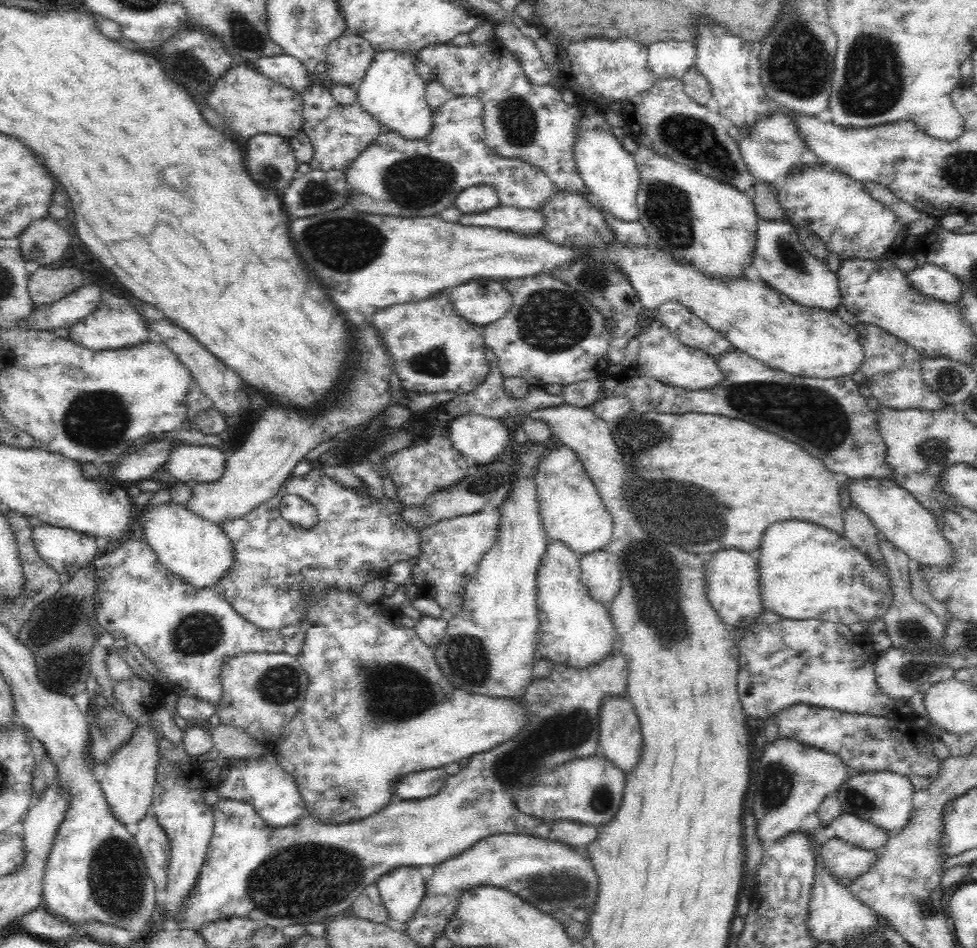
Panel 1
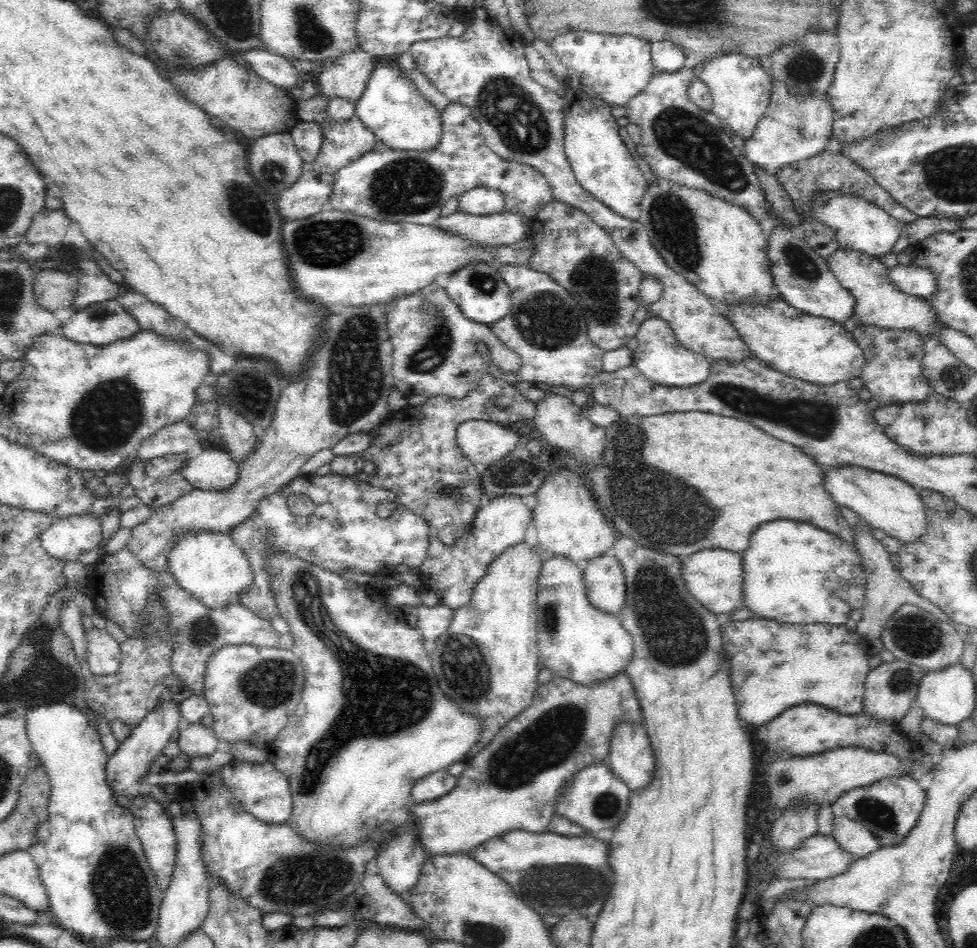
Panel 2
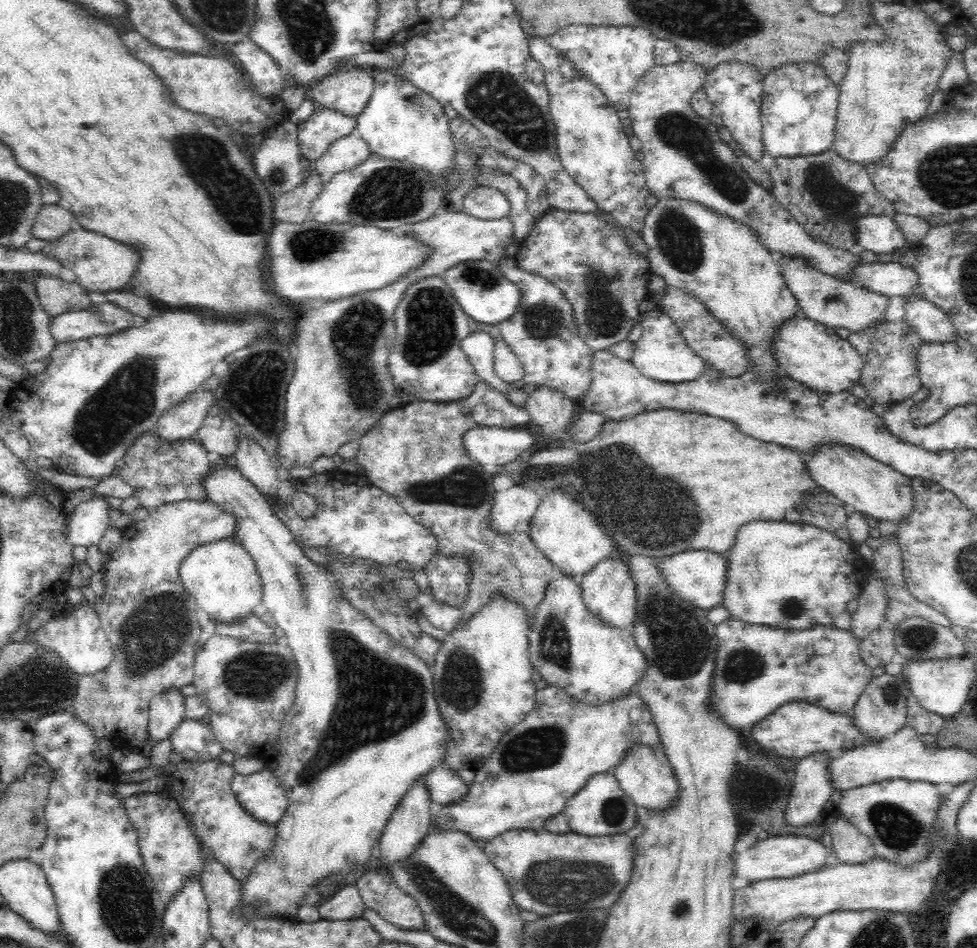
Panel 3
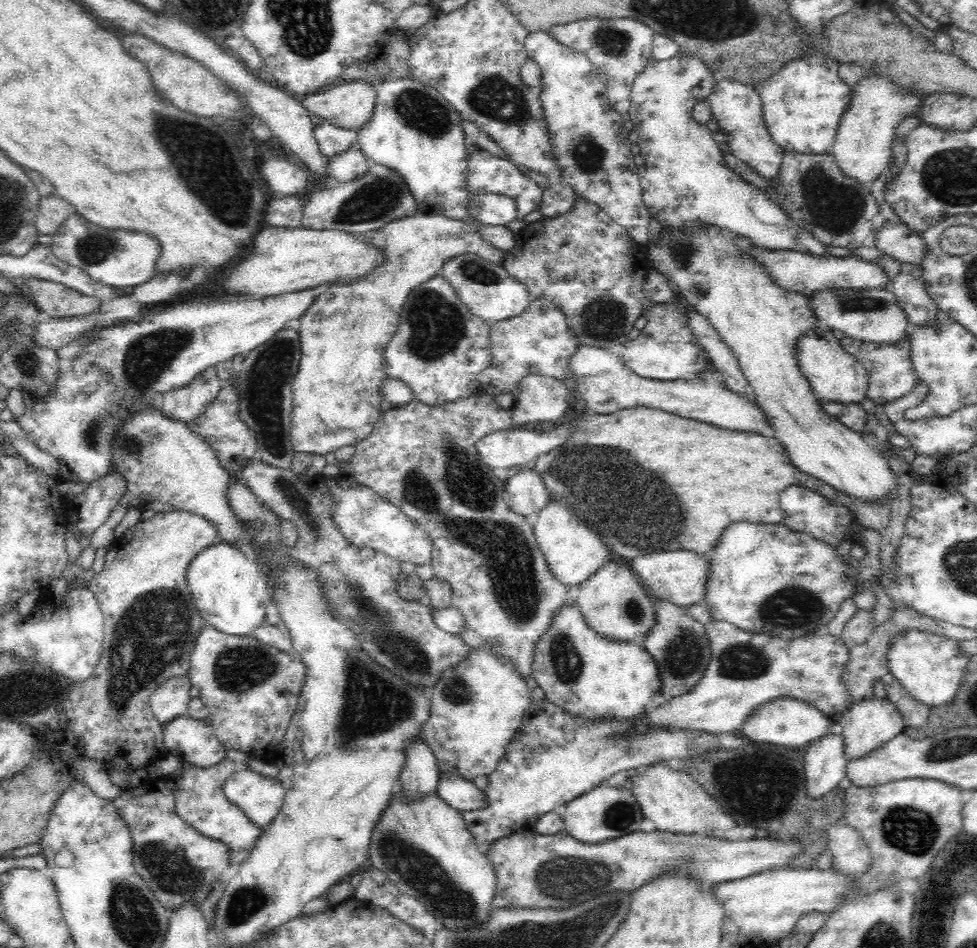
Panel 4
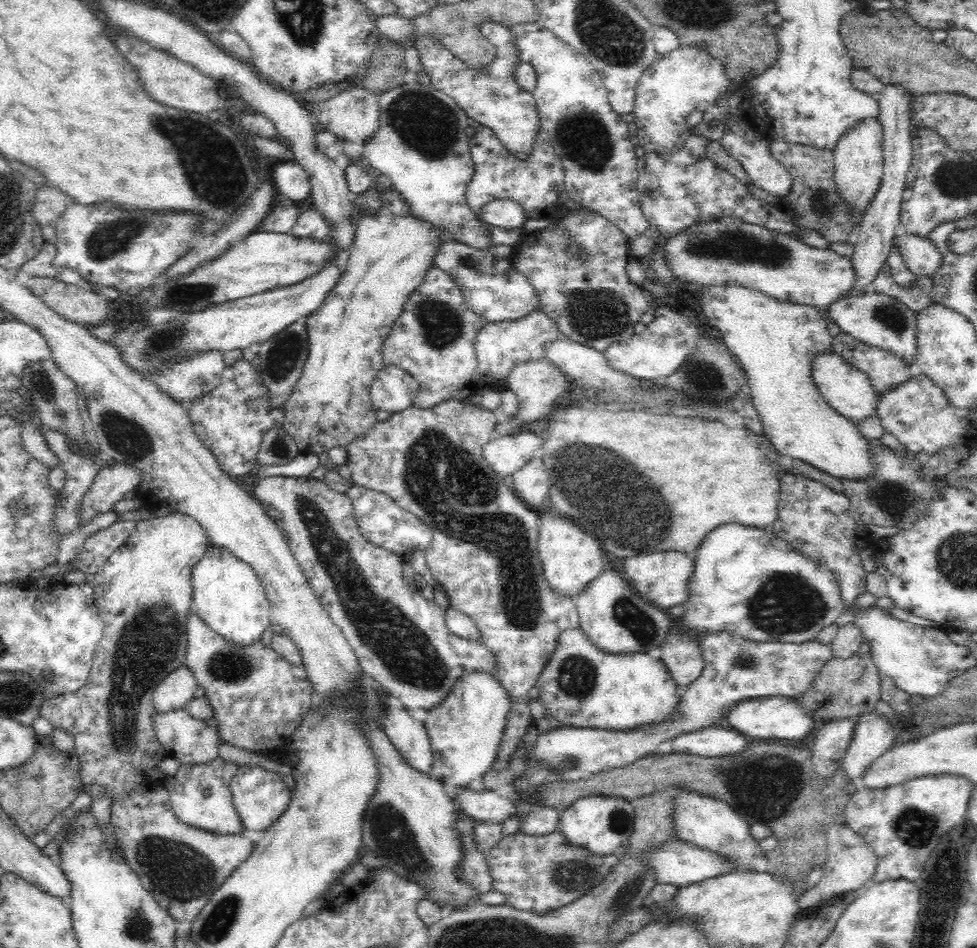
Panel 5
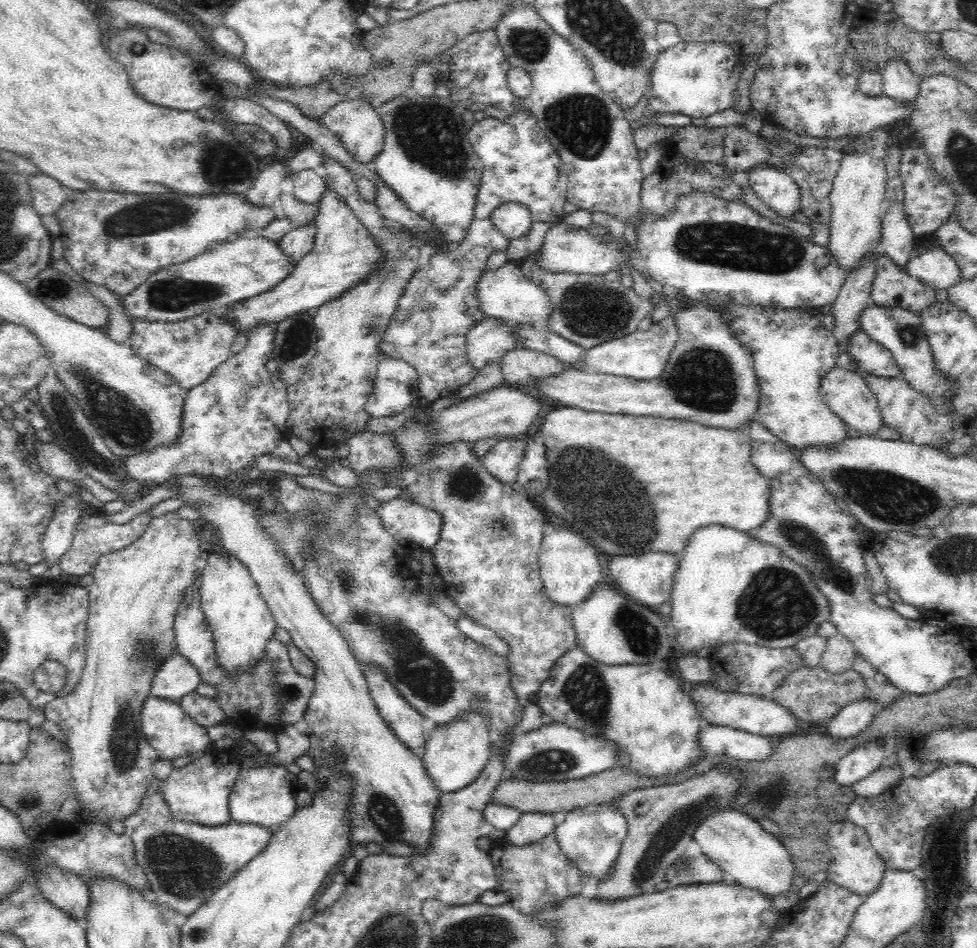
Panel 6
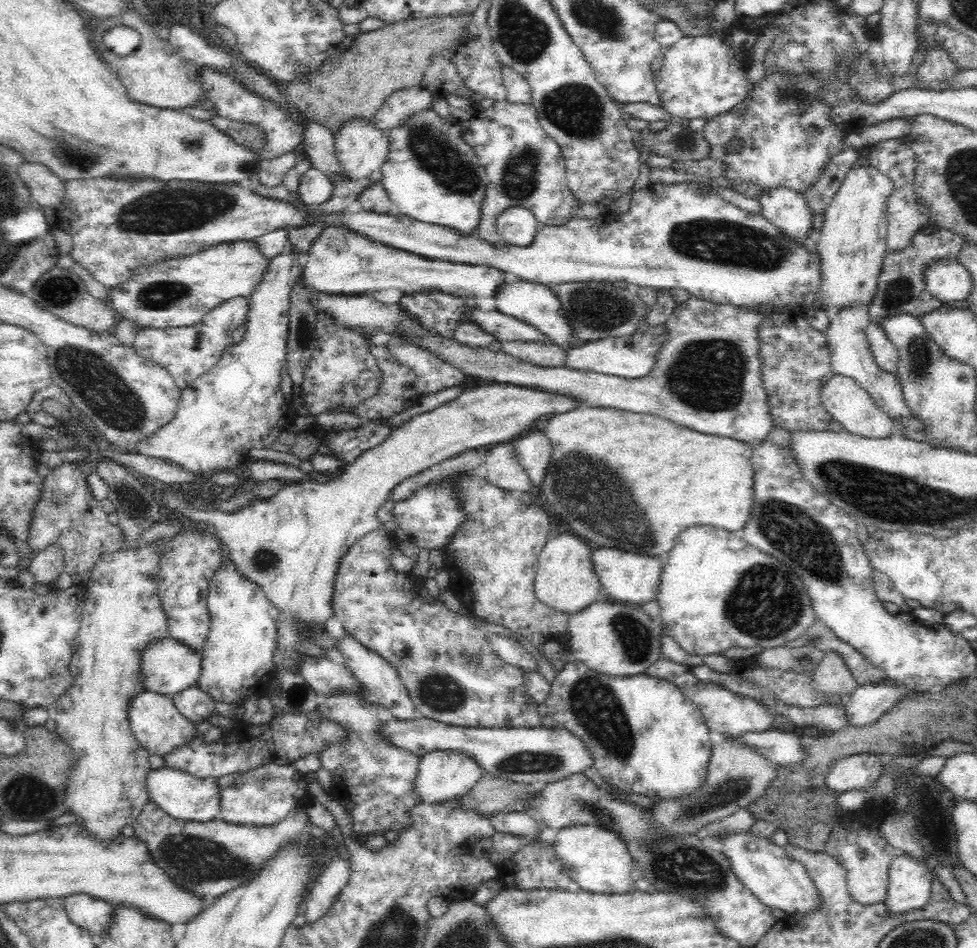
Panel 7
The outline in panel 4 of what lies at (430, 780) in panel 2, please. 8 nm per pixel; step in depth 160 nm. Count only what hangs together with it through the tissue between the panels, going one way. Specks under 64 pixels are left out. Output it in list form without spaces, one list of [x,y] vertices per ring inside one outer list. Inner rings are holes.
[[[441,773],[435,791],[448,806],[459,813],[480,810],[488,804],[485,791],[478,789],[473,781],[467,781],[458,775]]]

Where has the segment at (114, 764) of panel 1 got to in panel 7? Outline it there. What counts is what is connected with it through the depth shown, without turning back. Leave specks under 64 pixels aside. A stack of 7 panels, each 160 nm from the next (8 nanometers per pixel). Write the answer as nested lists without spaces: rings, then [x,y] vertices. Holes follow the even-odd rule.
[[[170,635],[146,645],[139,660],[145,691],[172,696],[197,684],[201,669],[201,652],[190,649],[189,646],[170,638]]]

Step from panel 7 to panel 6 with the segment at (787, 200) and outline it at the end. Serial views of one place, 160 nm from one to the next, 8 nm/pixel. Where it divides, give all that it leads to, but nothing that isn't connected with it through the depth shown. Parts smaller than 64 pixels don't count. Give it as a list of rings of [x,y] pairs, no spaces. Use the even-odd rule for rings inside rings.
[[[762,166],[752,167],[747,174],[750,179],[748,186],[751,187],[756,193],[756,196],[778,216],[793,220],[792,218],[795,214],[801,212],[801,192],[789,174]]]

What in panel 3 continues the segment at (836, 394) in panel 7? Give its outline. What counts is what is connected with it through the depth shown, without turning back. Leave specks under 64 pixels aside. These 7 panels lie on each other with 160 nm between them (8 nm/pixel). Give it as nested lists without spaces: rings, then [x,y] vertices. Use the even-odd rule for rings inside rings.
[[[804,317],[786,321],[775,336],[775,359],[781,374],[801,382],[816,392],[838,394],[852,392],[859,384],[864,359],[852,348],[847,339],[842,339],[836,329]]]

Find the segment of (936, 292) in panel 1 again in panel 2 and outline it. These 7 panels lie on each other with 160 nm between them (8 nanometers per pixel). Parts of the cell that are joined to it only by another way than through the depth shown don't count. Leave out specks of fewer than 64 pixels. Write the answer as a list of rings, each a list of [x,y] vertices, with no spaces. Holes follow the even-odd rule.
[[[894,265],[886,268],[886,275],[892,285],[907,295],[929,299],[936,293],[936,278],[928,269],[913,265]]]

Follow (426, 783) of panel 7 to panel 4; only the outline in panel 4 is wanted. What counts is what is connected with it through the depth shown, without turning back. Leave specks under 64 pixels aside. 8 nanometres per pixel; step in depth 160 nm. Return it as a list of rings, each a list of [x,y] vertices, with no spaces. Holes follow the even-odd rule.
[[[472,649],[472,654],[458,668],[447,670],[430,693],[428,720],[420,730],[421,738],[436,756],[440,774],[458,775],[473,781],[494,771],[501,763],[506,746],[525,719],[530,693],[520,673],[490,650]]]

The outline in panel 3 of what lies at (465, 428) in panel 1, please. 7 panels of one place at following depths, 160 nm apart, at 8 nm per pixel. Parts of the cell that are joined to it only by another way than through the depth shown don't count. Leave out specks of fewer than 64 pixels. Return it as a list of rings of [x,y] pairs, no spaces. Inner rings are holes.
[[[480,427],[464,435],[463,446],[470,459],[496,475],[500,467],[517,465],[522,452],[535,452],[536,439],[528,430]]]

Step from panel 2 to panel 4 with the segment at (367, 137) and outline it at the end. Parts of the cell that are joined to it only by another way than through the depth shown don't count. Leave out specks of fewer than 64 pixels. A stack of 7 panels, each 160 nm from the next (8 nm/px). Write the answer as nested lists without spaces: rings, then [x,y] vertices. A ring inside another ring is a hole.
[[[350,147],[350,150],[336,158],[330,159],[328,171],[334,182],[346,184],[346,182],[356,182],[370,170],[366,156],[359,149]]]

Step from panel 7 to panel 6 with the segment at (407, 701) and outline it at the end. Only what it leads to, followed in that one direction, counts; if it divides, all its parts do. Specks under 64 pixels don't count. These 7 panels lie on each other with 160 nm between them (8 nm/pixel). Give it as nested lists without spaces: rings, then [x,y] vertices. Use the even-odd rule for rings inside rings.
[[[366,665],[362,670],[369,694],[392,732],[411,750],[423,748],[423,716],[400,695],[382,667]]]

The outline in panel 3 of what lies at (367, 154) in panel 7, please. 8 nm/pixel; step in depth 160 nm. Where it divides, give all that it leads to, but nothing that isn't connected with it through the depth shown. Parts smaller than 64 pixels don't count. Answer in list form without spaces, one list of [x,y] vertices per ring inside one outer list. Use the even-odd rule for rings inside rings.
[[[338,70],[312,86],[308,98],[317,110],[336,110],[356,119],[369,103],[374,87],[375,77],[372,70]]]

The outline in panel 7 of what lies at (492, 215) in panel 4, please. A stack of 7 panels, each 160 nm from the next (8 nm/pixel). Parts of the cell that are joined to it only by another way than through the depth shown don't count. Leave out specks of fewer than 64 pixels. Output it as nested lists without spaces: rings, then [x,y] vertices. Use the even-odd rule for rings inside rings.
[[[518,206],[500,214],[496,226],[502,242],[525,247],[535,239],[540,225],[530,210]]]

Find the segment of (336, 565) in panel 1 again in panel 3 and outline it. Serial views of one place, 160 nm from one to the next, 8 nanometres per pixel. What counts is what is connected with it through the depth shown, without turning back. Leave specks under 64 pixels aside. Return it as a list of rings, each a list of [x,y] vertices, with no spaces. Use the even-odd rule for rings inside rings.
[[[351,466],[294,480],[293,486],[312,495],[319,502],[316,516],[308,520],[300,519],[290,505],[282,507],[273,503],[273,510],[291,530],[297,544],[317,549],[329,548],[344,556],[367,558],[380,565],[408,562],[411,571],[424,569],[437,553],[437,538],[406,513],[394,497],[376,488]]]

